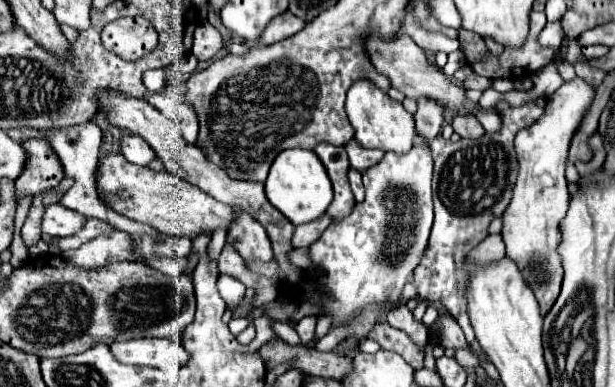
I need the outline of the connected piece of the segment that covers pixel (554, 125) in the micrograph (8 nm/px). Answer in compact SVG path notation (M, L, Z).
M574 77L572 81L566 81L560 89L556 89L546 103L544 115L532 125L530 129L524 129L514 139L516 159L518 159L518 177L512 193L512 201L506 207L502 215L502 239L506 245L506 257L510 257L530 289L534 291L540 313L546 315L562 285L562 257L558 253L558 245L562 241L560 233L560 221L564 219L570 203L568 195L568 181L564 177L566 169L566 157L570 149L570 141L574 133L578 131L588 107L592 105L592 99L596 95L596 89L580 79Z

